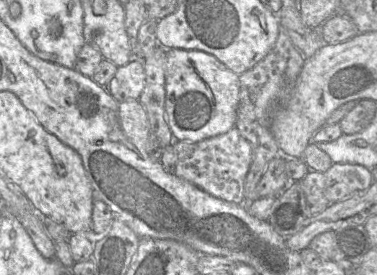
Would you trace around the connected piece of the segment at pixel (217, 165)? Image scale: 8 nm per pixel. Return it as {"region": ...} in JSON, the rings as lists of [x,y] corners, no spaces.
{"region":[[[236,127],[199,142],[173,141],[177,163],[174,174],[208,194],[236,204],[244,203],[244,183],[251,164],[251,147]]]}

